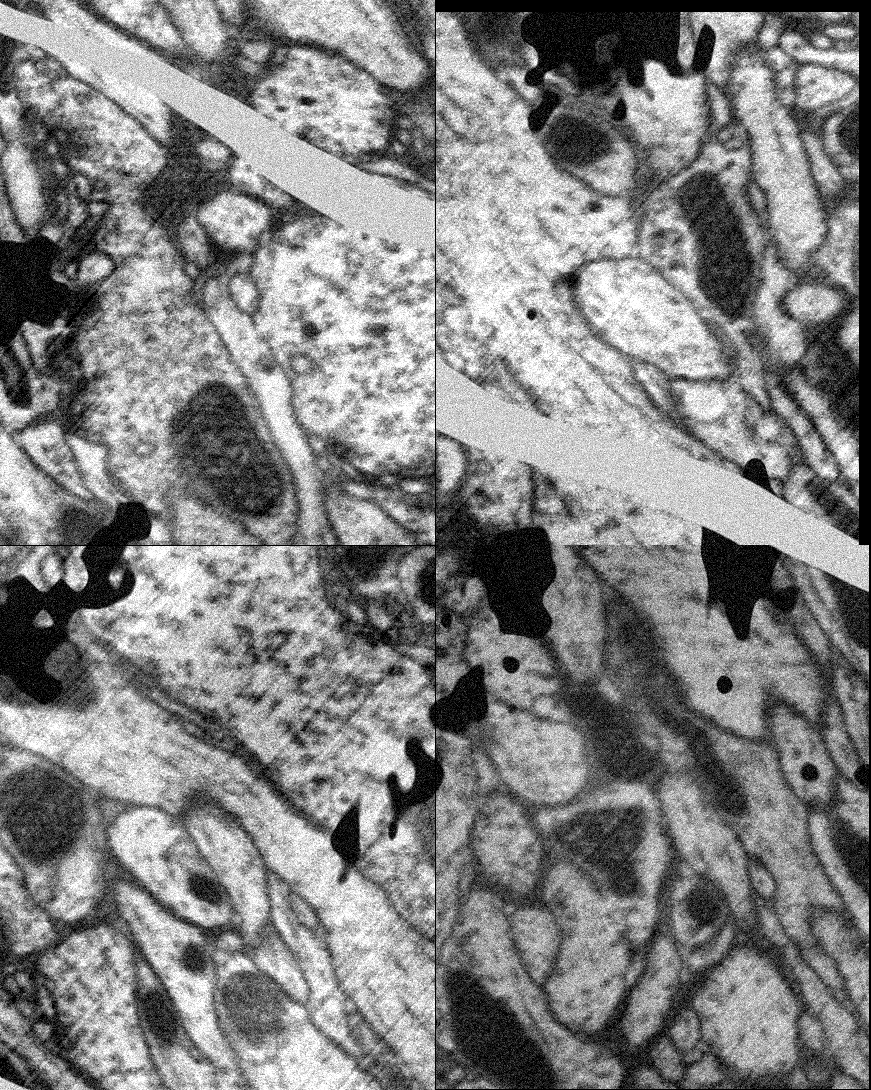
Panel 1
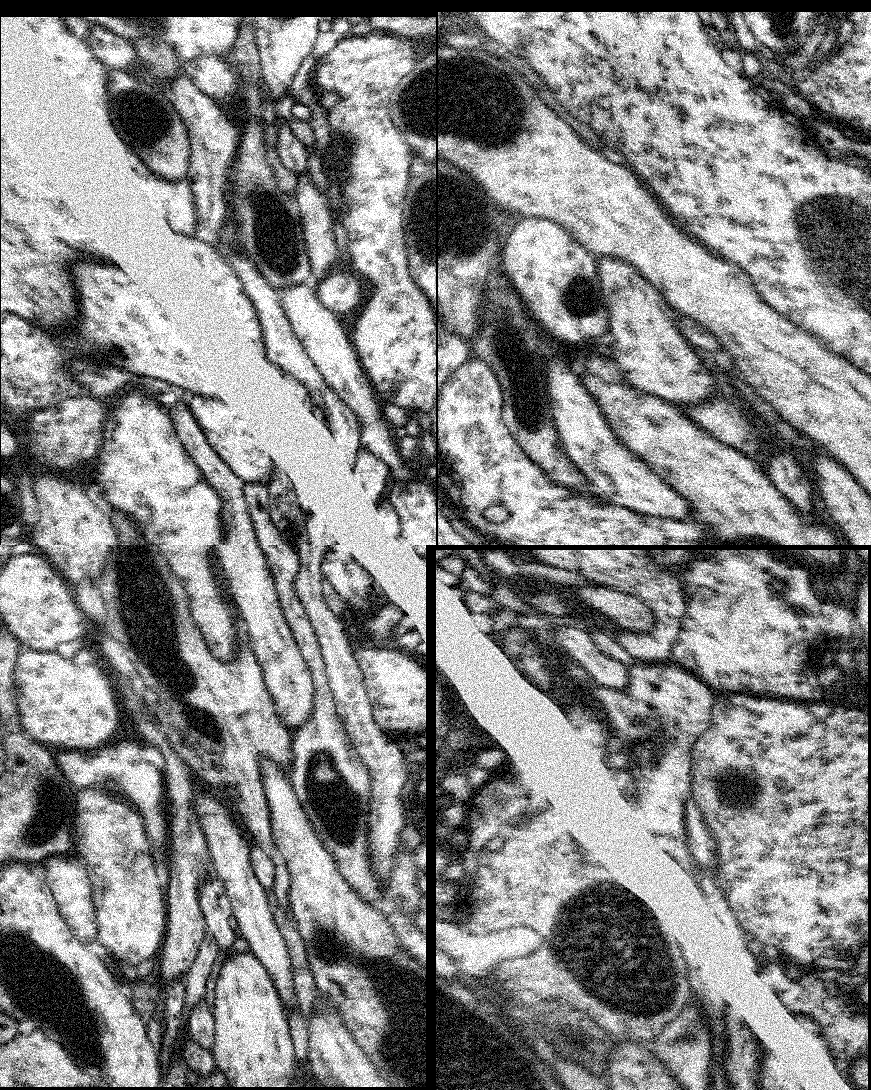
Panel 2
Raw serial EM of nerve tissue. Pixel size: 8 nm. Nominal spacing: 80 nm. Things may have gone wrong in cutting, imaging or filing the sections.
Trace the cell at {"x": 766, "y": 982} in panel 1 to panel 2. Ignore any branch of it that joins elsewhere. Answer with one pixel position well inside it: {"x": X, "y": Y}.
{"x": 251, "y": 1043}

